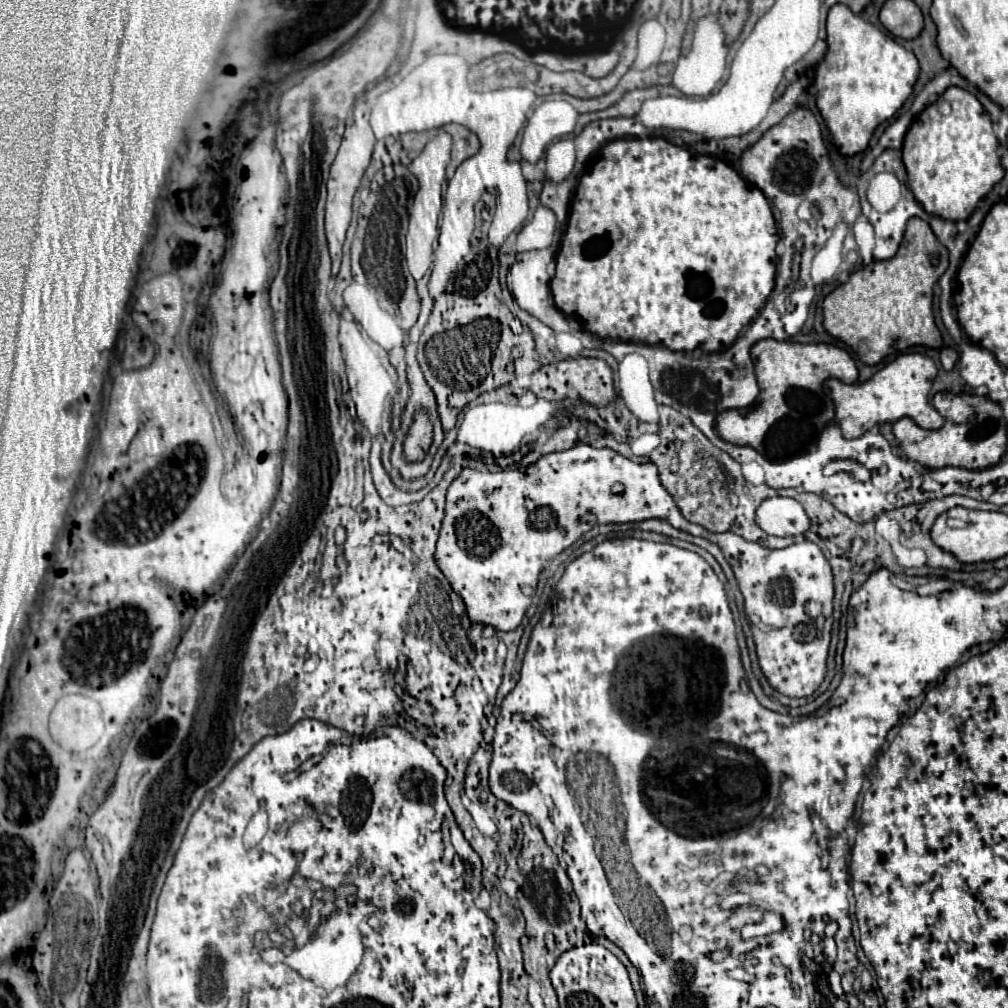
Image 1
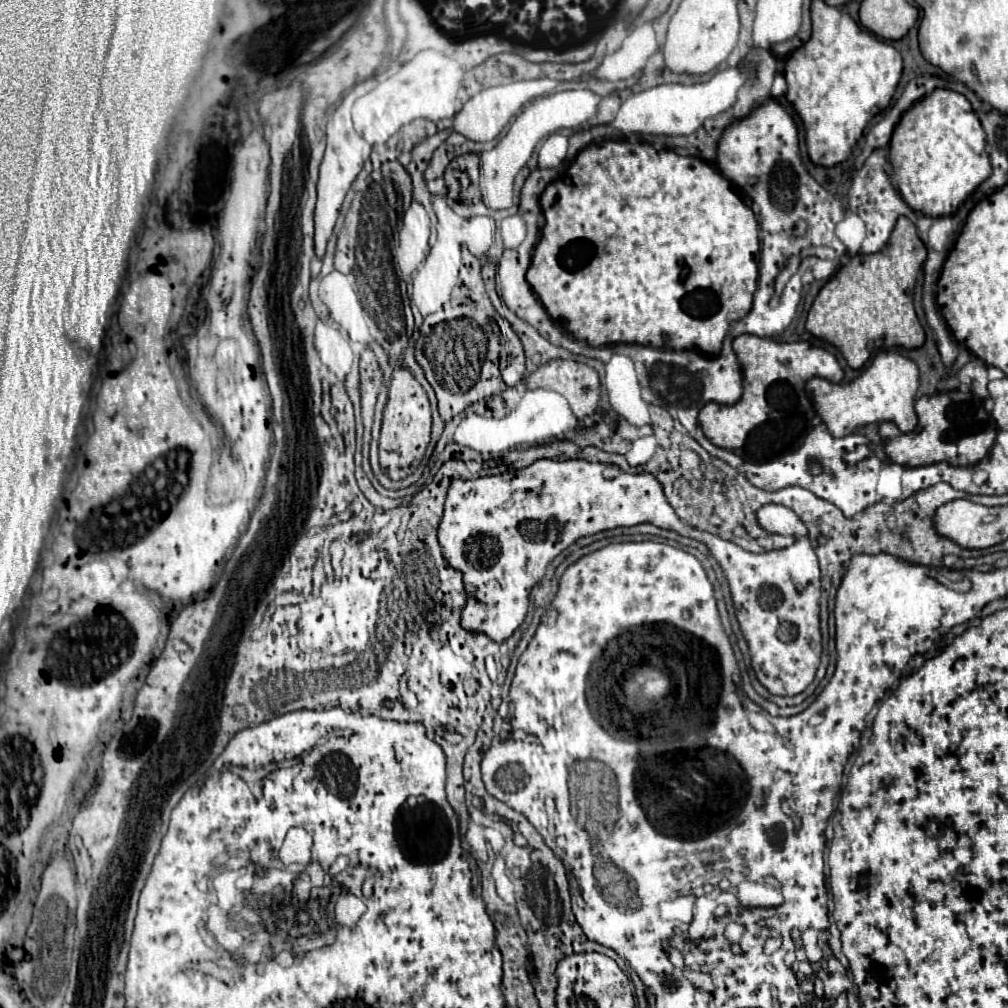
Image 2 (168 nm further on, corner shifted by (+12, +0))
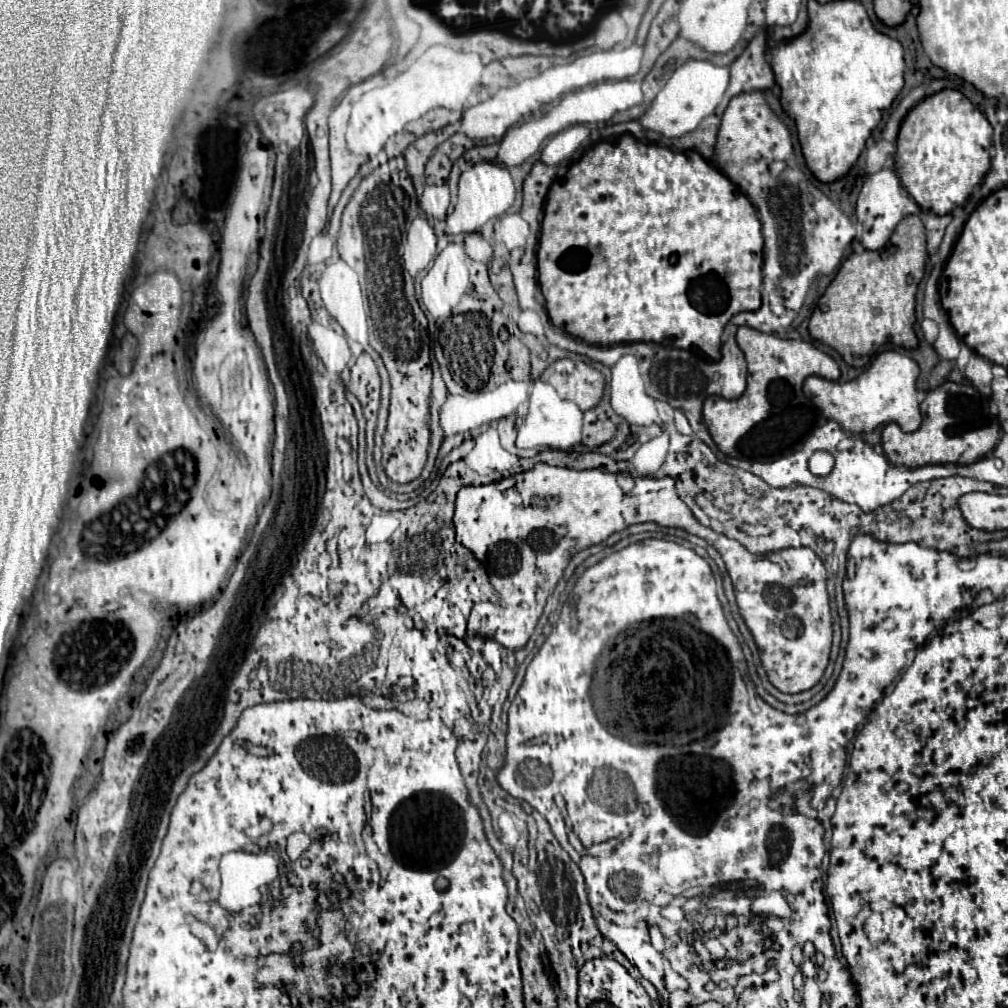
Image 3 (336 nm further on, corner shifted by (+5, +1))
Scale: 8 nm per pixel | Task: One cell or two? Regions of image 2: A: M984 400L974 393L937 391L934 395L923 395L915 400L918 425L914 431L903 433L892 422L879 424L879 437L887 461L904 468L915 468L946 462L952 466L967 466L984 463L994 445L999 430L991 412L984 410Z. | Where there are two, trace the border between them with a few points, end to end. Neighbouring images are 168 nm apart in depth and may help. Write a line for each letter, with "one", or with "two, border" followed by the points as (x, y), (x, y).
A: one

